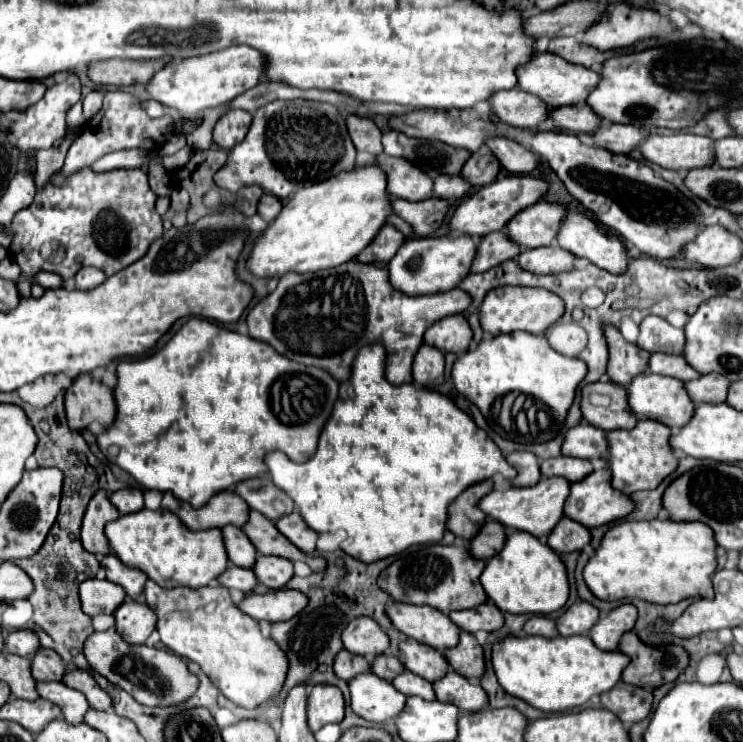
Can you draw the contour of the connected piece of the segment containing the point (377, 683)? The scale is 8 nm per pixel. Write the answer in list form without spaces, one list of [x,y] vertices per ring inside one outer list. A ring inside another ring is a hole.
[[[360,674],[350,682],[352,710],[368,722],[394,720],[404,704],[406,696],[400,694],[392,682],[380,680],[376,674]]]

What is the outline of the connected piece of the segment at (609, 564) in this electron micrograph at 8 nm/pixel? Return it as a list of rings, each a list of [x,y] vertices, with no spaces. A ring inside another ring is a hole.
[[[642,520],[620,522],[606,532],[600,548],[584,568],[584,580],[592,594],[600,600],[640,598],[654,604],[676,604],[686,598],[712,598],[712,574],[716,572],[716,540],[710,526],[702,522],[674,522],[674,520]]]

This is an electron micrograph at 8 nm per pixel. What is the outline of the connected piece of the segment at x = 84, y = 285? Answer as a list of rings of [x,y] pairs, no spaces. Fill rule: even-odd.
[[[82,268],[76,276],[76,288],[78,290],[92,290],[96,286],[100,286],[104,280],[106,280],[106,274],[98,268]]]

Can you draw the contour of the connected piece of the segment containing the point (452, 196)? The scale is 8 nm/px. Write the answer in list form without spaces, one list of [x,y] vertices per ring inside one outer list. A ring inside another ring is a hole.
[[[444,174],[434,180],[434,196],[444,198],[444,200],[458,200],[458,198],[466,196],[470,188],[472,188],[472,184],[468,184],[460,176]]]

